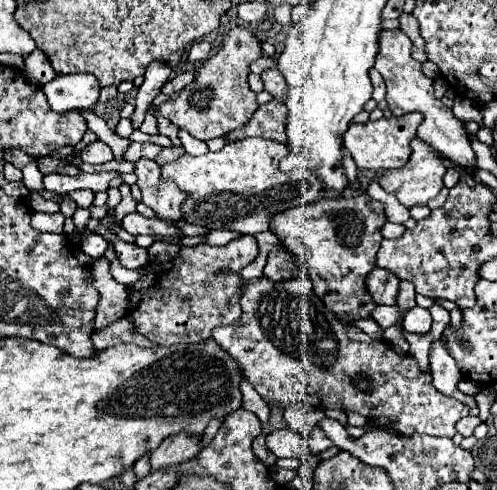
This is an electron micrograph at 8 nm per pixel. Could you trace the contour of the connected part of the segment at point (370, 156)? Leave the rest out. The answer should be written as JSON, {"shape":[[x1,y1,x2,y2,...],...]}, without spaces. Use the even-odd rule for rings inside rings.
{"shape":[[404,114,400,118,390,116,390,118,380,118,376,122,368,120,366,124,352,124,342,140,344,146,350,150,356,166,360,170,394,170,394,168,402,168,408,158,410,158,410,142,416,136,416,128,420,126,422,116,420,114]]}

